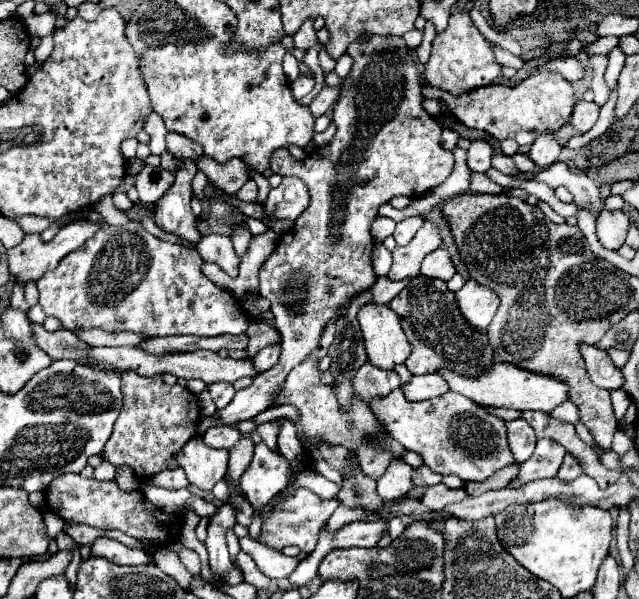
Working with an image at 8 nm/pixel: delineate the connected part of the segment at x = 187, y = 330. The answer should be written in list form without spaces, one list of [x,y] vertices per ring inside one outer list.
[[[131,220],[125,226],[105,224],[83,248],[67,254],[55,270],[45,272],[37,280],[39,302],[47,316],[61,320],[63,328],[69,332],[101,328],[107,332],[139,332],[149,338],[157,336],[221,336],[221,334],[239,334],[249,326],[249,318],[239,306],[233,292],[215,286],[201,270],[201,256],[195,248],[183,244],[171,244],[149,234],[139,222]]]

